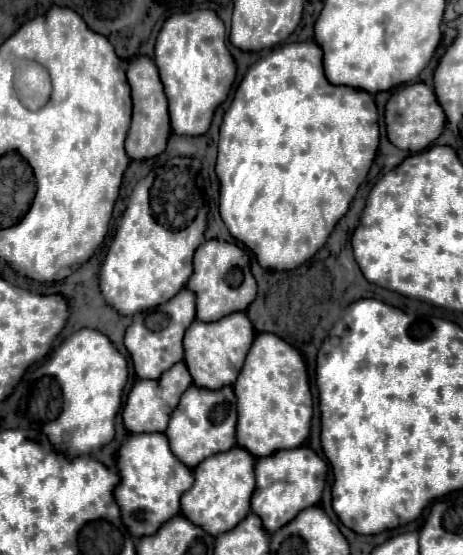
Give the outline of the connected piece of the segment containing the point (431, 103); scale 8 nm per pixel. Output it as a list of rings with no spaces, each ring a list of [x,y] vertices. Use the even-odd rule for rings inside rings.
[[[425,82],[407,84],[407,86],[399,88],[389,98],[387,108],[385,108],[385,122],[387,122],[387,136],[389,136],[389,140],[397,148],[409,150],[409,152],[421,152],[429,144],[433,144],[439,138],[439,134],[443,132],[445,120],[447,120],[445,112],[439,106],[433,88],[427,86]]]

